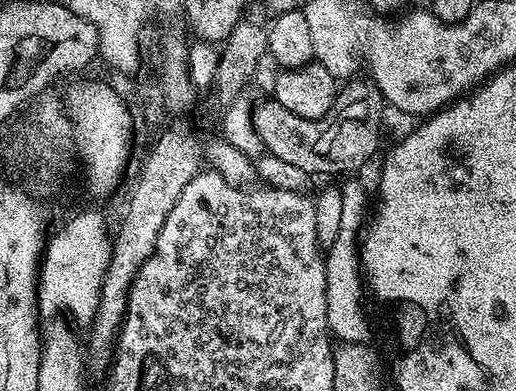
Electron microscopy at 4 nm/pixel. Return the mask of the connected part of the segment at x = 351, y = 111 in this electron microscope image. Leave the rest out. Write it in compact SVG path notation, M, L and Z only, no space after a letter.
M351 79L346 82L347 85L338 90L335 105L333 107L329 107L329 111L324 115L321 119L305 119L301 115L293 115L293 111L289 111L289 107L281 107L281 103L277 103L273 99L267 99L267 101L263 101L254 106L251 110L251 122L253 123L253 127L257 131L257 135L261 139L261 143L263 144L264 150L268 154L276 156L277 159L281 159L282 162L289 163L292 166L301 167L302 170L307 171L314 175L320 175L320 173L347 173L343 175L351 175L354 169L359 169L363 164L366 163L367 160L370 159L371 156L374 155L375 152L379 149L379 124L383 121L383 113L379 110L379 105L381 106L380 98L377 96L377 90L375 88L374 81L370 79L364 79L364 81L359 81L360 79Z

